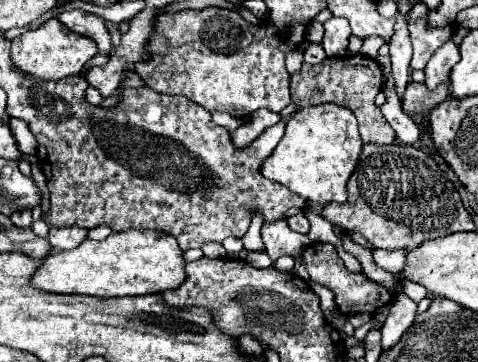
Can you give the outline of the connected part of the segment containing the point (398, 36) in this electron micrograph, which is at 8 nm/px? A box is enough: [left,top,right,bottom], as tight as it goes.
[390,14,412,100]

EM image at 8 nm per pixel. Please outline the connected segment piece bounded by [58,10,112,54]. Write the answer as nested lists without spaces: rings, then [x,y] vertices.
[[[68,10],[68,12],[62,12],[58,16],[58,22],[70,30],[82,34],[82,36],[92,38],[98,44],[100,54],[110,54],[112,42],[110,42],[110,34],[106,30],[104,18],[90,14],[90,12],[84,12],[84,10]]]

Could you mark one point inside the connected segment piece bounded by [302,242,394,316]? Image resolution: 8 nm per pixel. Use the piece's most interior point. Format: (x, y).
(355, 293)

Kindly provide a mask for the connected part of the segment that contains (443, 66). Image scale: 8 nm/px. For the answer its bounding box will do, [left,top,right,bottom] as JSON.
[424,42,460,88]

